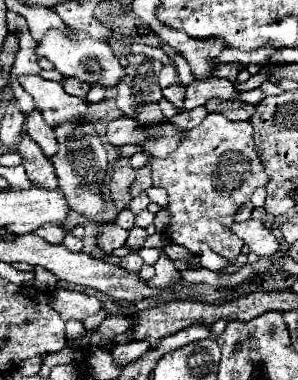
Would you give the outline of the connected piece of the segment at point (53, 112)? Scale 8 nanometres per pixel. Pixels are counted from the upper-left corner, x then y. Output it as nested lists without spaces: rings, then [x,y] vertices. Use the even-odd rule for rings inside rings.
[[[24,75],[18,79],[20,85],[34,97],[48,125],[60,125],[62,121],[74,121],[78,117],[88,117],[88,103],[84,99],[68,95],[60,83],[42,79],[40,75]]]

